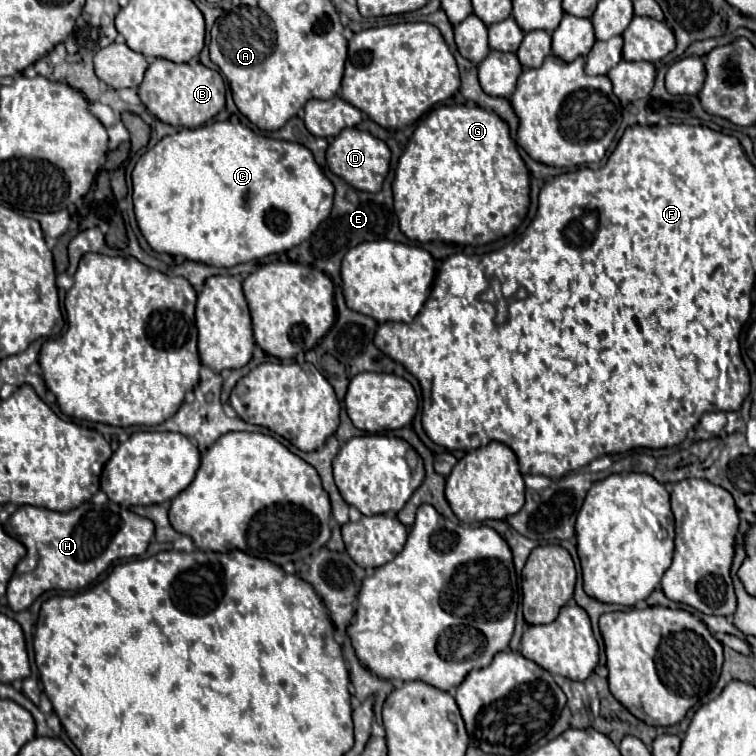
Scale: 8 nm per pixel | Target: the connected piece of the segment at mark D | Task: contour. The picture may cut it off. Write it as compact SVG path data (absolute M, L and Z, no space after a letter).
M343 129L329 145L327 149L327 165L329 169L345 179L351 187L359 191L371 191L377 193L381 191L381 185L389 173L389 161L391 161L391 151L385 141L369 135L367 131L359 129Z

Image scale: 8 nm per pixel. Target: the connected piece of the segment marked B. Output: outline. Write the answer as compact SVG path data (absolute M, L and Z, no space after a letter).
M155 59L145 71L143 83L139 85L139 97L143 105L163 123L191 129L207 123L225 107L225 81L219 71L213 71L199 61L191 65Z

